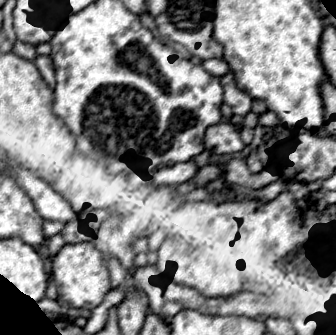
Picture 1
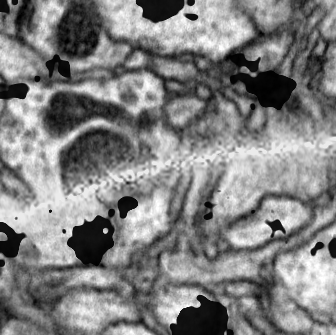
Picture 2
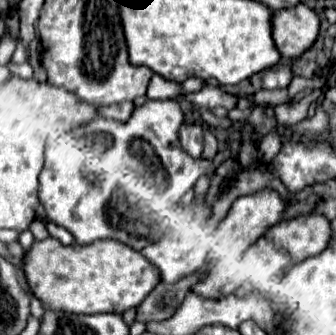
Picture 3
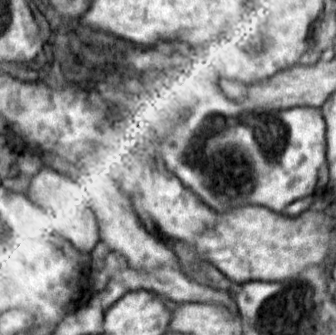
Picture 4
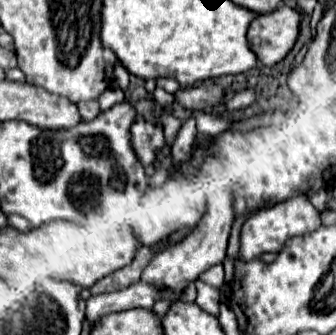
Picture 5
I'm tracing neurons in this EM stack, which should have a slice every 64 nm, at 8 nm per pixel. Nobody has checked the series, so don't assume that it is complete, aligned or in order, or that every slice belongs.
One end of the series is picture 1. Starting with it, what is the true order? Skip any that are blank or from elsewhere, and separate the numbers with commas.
1, 2, 3, 4, 5

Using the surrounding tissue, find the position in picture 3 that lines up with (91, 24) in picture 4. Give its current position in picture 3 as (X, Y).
(279, 67)

